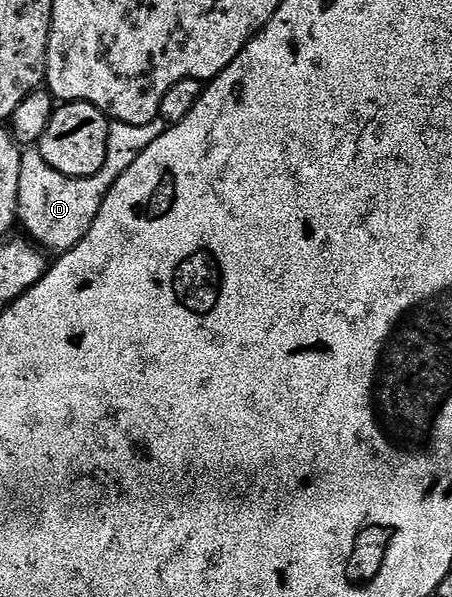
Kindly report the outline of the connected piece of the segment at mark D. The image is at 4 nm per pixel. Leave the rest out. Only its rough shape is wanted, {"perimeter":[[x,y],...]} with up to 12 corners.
{"perimeter":[[109,122],[106,161],[75,179],[24,151],[19,226],[69,251],[106,193],[166,129]]}

